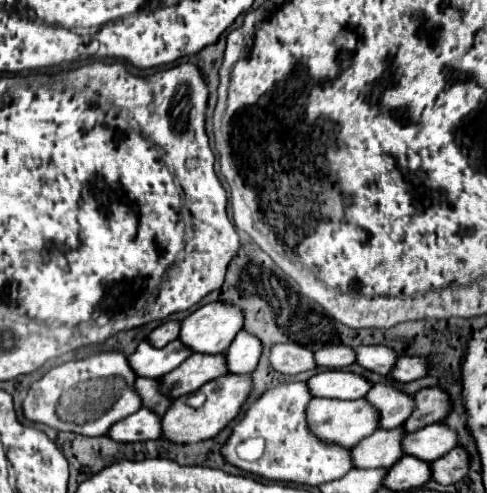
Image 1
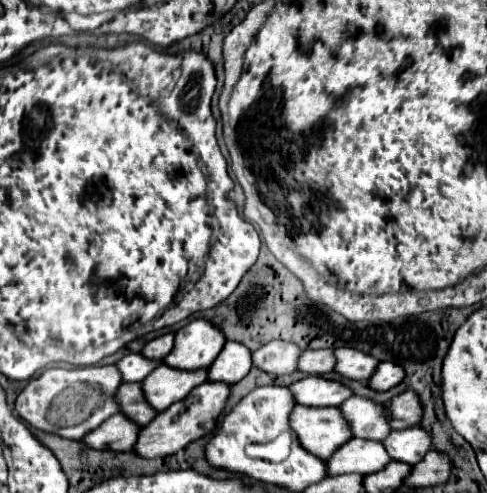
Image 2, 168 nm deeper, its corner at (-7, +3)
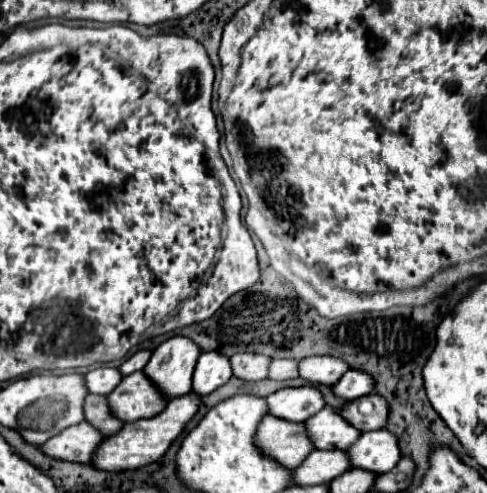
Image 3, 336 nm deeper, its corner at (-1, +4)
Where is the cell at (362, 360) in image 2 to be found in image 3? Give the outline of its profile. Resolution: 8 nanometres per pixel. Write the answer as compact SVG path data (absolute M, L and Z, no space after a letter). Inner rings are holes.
M310 356L300 362L300 376L314 384L334 386L350 366L336 356Z

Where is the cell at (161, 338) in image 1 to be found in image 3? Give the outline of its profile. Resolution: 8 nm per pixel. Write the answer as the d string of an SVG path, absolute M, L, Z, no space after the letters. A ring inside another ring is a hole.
M138 350L136 354L132 354L132 356L120 366L120 372L122 372L124 376L128 376L128 374L132 374L132 372L136 372L136 370L142 370L142 368L148 364L150 356L152 356L152 350Z

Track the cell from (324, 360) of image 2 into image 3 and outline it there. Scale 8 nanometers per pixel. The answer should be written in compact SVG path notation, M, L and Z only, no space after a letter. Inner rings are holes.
M274 360L270 364L270 376L272 380L286 380L286 378L298 378L298 364L300 360Z

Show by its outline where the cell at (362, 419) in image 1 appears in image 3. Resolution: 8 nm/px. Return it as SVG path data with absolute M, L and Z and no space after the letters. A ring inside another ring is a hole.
M272 414L262 418L256 444L264 454L272 456L286 468L298 468L314 450L306 424L292 424L290 420Z

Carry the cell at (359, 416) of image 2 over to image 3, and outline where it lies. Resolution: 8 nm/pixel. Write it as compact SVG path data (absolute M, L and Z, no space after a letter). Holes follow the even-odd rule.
M334 406L322 408L322 412L306 420L306 426L310 438L314 438L312 440L314 446L320 450L330 450L330 448L346 450L362 436L362 432L358 432L358 428L346 422L346 418Z

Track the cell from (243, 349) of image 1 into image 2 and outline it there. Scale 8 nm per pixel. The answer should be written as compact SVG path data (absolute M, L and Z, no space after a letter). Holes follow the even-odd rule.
M228 341L214 363L208 367L208 381L220 381L226 385L238 383L242 377L248 375L252 367L250 351L242 343Z

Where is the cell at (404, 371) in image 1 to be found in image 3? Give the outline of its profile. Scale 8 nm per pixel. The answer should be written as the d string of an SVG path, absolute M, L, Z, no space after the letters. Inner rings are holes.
M348 370L338 384L334 384L334 394L344 400L356 400L374 392L374 378L364 370Z

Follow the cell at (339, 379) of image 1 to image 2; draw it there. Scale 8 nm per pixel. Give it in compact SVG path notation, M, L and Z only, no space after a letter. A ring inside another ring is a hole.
M306 377L292 383L290 393L296 405L304 407L338 407L344 399L352 397L352 391L338 381L328 381L322 377Z

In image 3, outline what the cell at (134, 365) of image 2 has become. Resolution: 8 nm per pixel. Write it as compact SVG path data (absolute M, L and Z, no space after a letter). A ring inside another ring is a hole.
M96 368L86 374L86 386L92 394L110 394L122 380L122 374L118 368Z

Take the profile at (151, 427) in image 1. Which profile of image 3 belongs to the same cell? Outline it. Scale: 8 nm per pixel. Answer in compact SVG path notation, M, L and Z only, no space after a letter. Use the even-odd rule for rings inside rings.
M82 422L82 424L66 428L58 436L54 436L46 444L42 444L40 448L50 458L88 464L92 460L96 448L104 440L106 440L106 436L102 436L102 432L98 432L98 428L94 428L90 422Z

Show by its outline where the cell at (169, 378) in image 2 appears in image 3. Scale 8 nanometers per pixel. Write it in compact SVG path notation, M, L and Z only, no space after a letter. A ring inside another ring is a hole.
M142 370L124 376L108 400L112 412L124 422L152 418L160 414L168 404L168 398Z

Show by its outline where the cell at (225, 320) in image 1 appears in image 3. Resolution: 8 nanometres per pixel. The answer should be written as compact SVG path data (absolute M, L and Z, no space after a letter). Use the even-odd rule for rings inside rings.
M172 336L154 350L144 372L150 380L158 382L162 392L176 398L192 390L192 372L200 354L202 350L194 340Z

